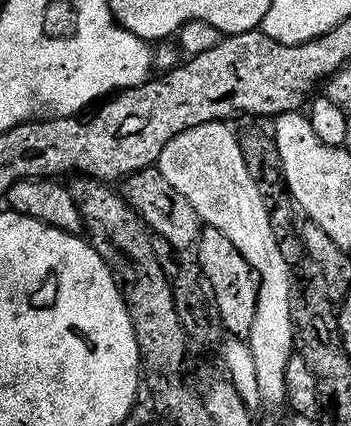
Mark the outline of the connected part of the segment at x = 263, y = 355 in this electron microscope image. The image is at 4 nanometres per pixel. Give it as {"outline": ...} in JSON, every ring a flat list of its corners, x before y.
{"outline":[[216,121,207,123,203,127,195,127,167,143,159,162,159,168,163,179,179,191,191,202,191,207,199,211,202,222,210,229,223,231,235,247,251,263,251,267,257,272,257,280,261,283,259,293,259,307,255,315,255,327,251,327,248,335,249,350,255,359,255,373,257,385,261,388,262,398,273,405,286,400,289,391,289,364,295,356,297,333,293,330,293,316,291,315,291,303,295,296,293,289,294,266,287,259,283,259,283,251,275,239,275,231,271,227,271,219,267,215,267,207,263,203,263,195,259,195,259,187,255,187,255,179,247,171,247,163,243,159,241,143,236,132,229,130,228,124]]}

